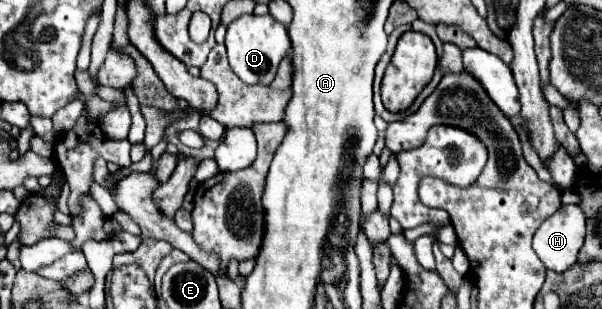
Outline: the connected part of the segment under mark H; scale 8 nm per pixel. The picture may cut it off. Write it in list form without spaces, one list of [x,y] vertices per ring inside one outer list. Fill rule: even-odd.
[[[563,204],[553,216],[549,216],[533,236],[533,250],[537,252],[539,260],[545,268],[555,272],[565,272],[577,262],[577,252],[583,246],[585,238],[585,214],[577,204]]]

